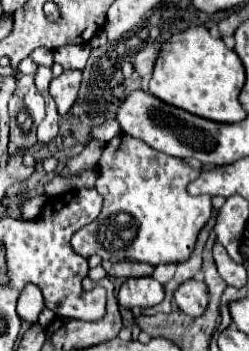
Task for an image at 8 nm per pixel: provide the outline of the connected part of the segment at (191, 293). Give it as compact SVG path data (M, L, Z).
M197 279L185 281L175 291L175 303L179 305L179 309L183 313L187 313L191 317L201 317L207 309L207 301L209 301L207 285L203 281L197 281Z

